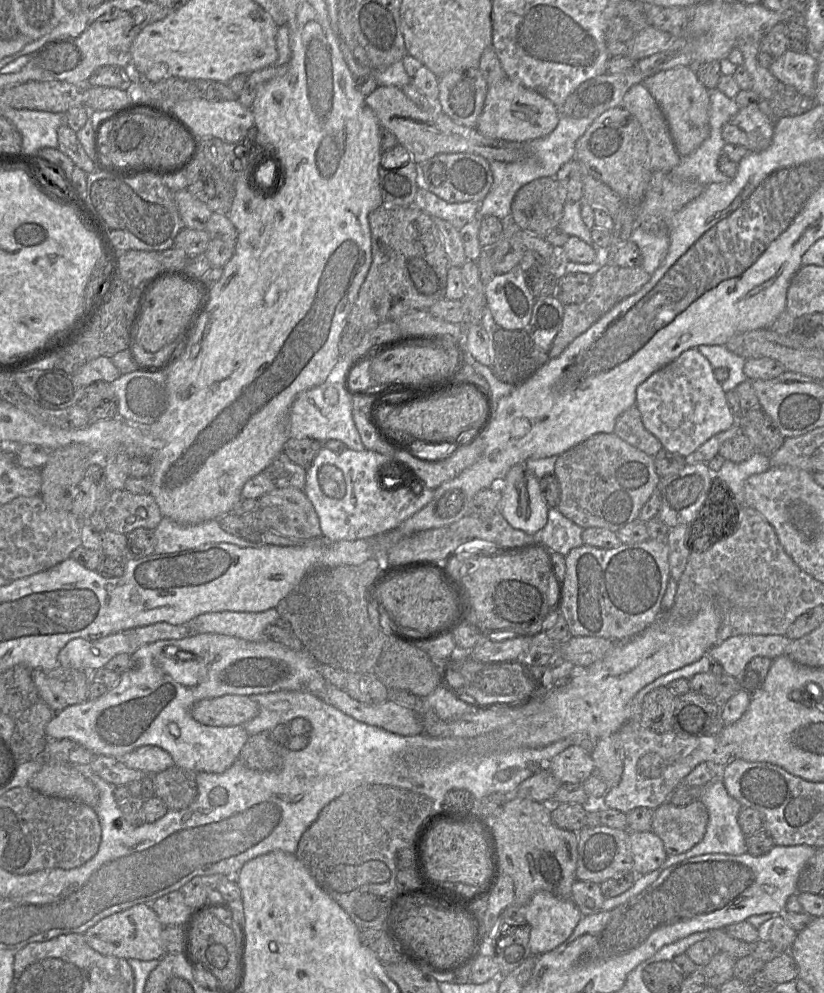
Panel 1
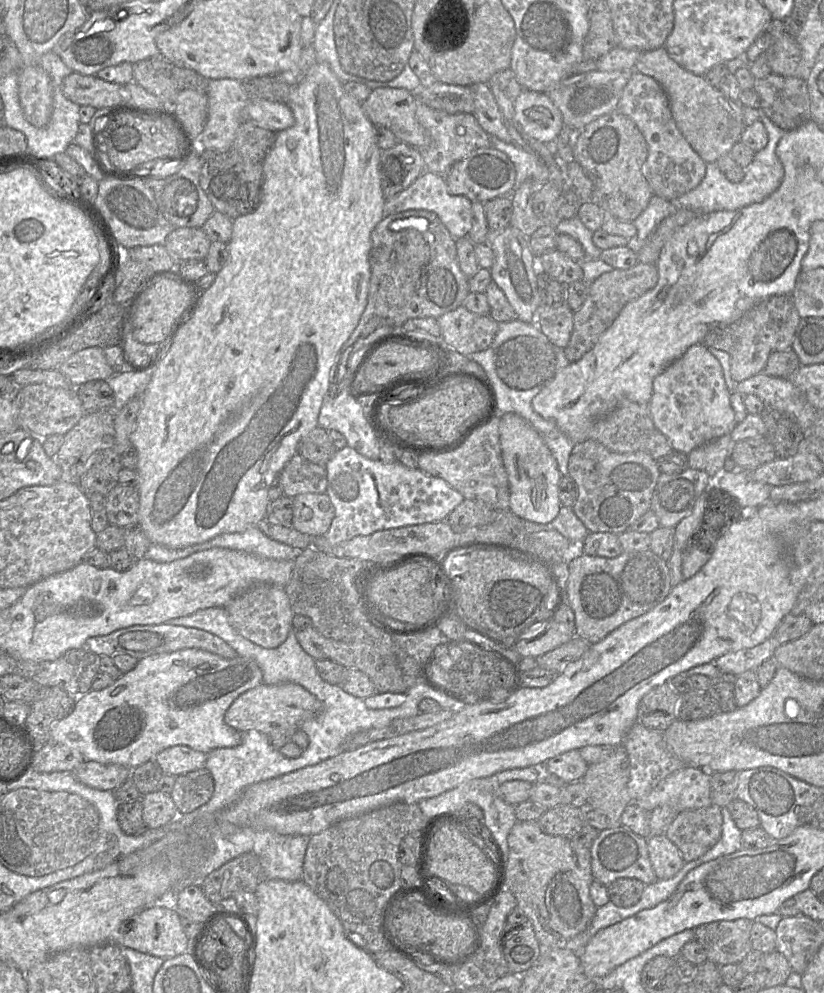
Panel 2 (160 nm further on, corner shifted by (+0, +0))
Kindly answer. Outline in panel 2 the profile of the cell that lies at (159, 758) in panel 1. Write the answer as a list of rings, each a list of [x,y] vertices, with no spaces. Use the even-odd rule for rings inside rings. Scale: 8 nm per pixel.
[[[176,745],[162,750],[154,757],[164,775],[179,776],[205,768],[207,754],[187,746]]]

